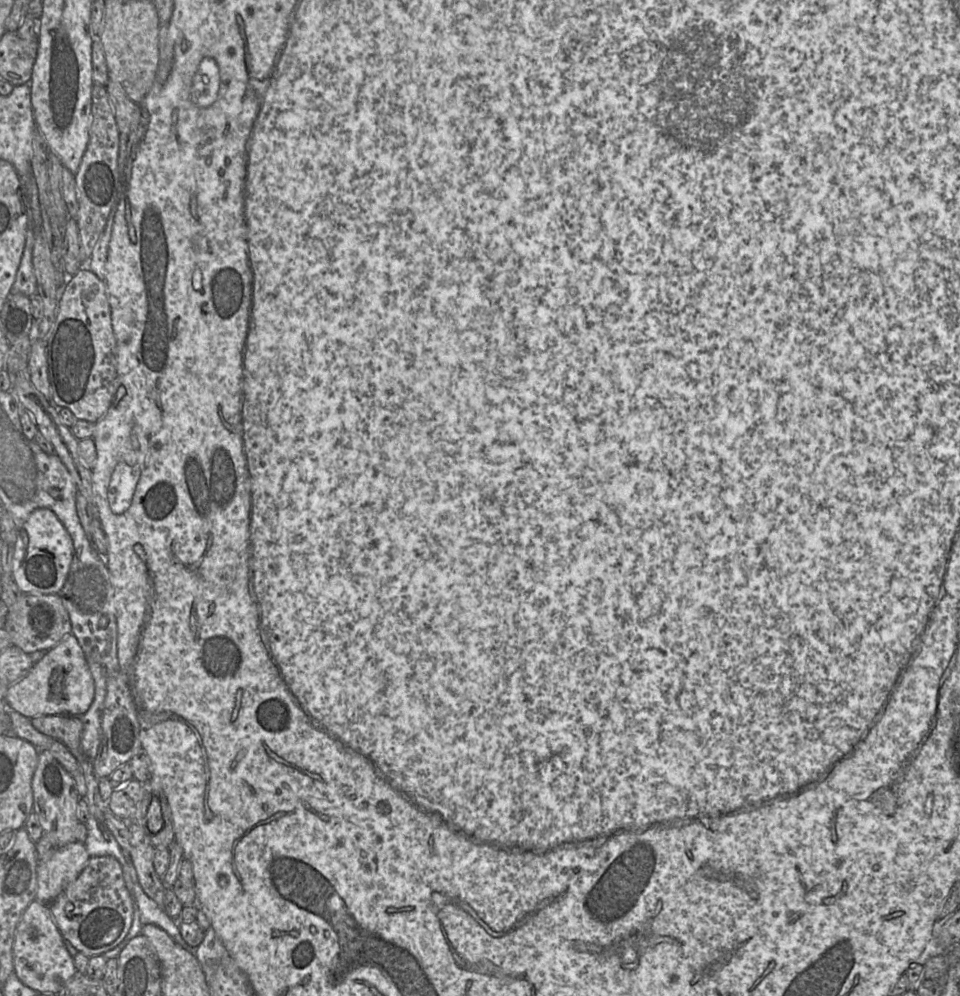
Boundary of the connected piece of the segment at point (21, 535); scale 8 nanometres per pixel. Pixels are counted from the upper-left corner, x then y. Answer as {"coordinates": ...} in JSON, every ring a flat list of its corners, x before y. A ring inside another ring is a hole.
{"coordinates":[[48,508,35,509,20,524,12,559,12,578,24,594,59,594,74,555,72,538,56,514]]}

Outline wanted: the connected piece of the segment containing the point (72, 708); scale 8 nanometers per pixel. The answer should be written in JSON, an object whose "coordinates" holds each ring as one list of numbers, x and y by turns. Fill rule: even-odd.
{"coordinates":[[68,635,45,652,31,670,11,684,6,693,8,708,32,719,45,715,82,716,90,708,95,684,84,653,73,635]]}

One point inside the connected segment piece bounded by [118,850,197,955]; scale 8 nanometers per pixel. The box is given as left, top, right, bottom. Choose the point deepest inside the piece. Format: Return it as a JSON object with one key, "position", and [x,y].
{"position":[150,913]}

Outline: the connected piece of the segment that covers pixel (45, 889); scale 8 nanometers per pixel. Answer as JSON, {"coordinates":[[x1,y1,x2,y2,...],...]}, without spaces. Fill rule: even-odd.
{"coordinates":[[72,842,47,853,37,865,36,899,52,903,72,883,90,859,84,842]]}

